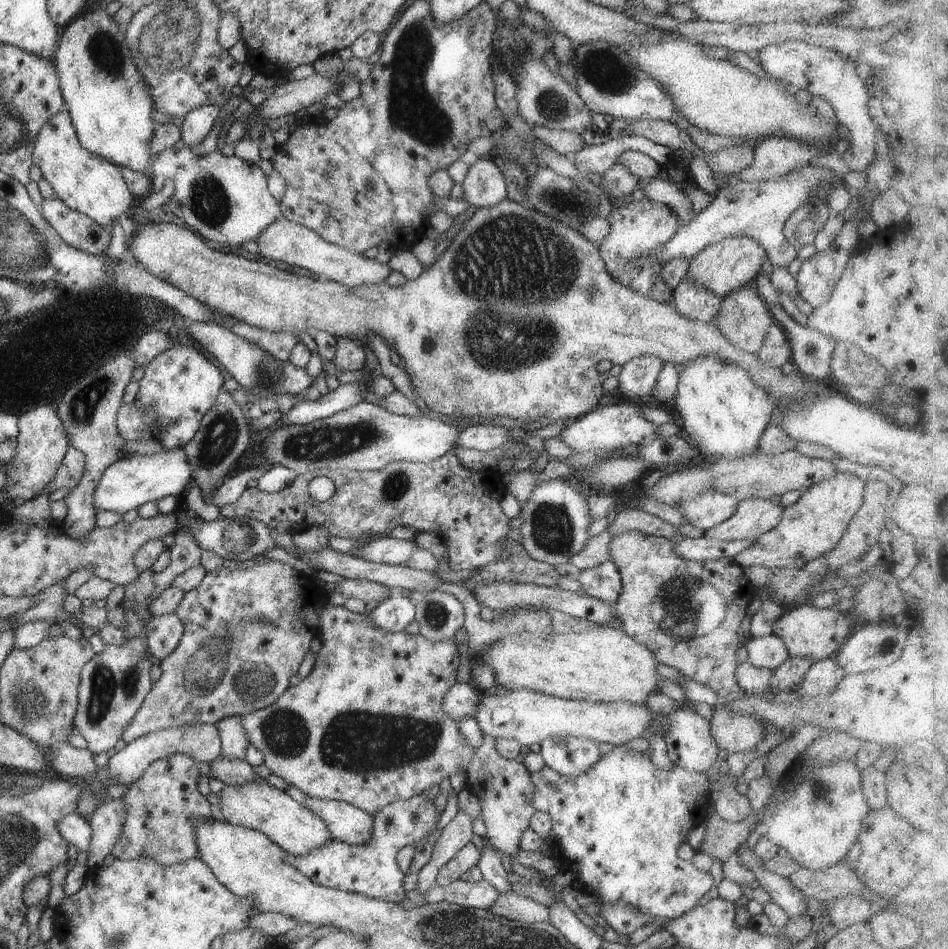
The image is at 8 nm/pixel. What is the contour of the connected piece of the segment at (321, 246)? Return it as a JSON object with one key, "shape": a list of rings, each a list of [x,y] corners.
{"shape":[[[283,216],[272,222],[268,228],[264,228],[262,234],[255,241],[260,250],[258,254],[262,258],[306,268],[317,274],[321,279],[334,281],[350,288],[362,286],[362,284],[382,283],[391,272],[387,263],[382,264],[362,256],[362,253],[358,254],[358,252],[328,244],[327,240],[320,238],[310,228],[294,224]]]}

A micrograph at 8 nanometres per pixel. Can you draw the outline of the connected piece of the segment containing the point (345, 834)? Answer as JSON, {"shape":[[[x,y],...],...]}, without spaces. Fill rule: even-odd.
{"shape":[[[307,796],[302,806],[326,822],[335,841],[360,845],[372,836],[372,813],[362,812],[347,802]]]}

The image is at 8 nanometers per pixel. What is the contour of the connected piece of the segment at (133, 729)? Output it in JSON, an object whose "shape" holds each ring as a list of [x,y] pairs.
{"shape":[[[273,561],[257,563],[240,570],[220,566],[207,571],[202,582],[184,593],[174,614],[184,625],[184,634],[176,650],[161,660],[161,676],[154,682],[144,704],[126,726],[122,739],[126,744],[151,732],[165,728],[180,728],[195,724],[215,725],[221,718],[250,714],[253,710],[274,704],[288,688],[290,678],[296,675],[310,643],[318,640],[320,608],[328,604],[323,583],[315,576]]]}

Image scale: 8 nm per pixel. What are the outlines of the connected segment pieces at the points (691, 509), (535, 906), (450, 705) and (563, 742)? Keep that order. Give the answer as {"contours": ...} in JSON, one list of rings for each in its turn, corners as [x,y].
{"contours":[[[[716,488],[702,492],[694,500],[684,500],[678,507],[684,512],[684,520],[697,531],[705,531],[724,522],[736,512],[739,500],[734,496],[726,496]]],[[[514,891],[500,894],[490,904],[488,912],[513,921],[524,921],[530,924],[550,921],[550,912],[548,912],[547,906],[518,896]]],[[[454,683],[443,696],[442,708],[450,718],[460,722],[465,717],[476,718],[480,704],[480,693],[471,683]]],[[[550,736],[541,742],[539,753],[546,765],[564,776],[588,772],[603,756],[599,742],[578,736],[560,739]]]]}

